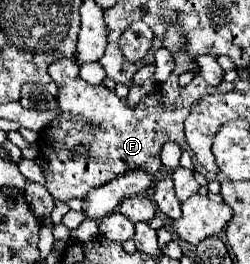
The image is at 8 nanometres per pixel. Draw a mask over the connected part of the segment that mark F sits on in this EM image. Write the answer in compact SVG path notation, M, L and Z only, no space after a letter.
M170 25L164 37L164 47L172 51L176 59L176 71L166 83L158 83L136 109L130 109L126 101L118 99L116 93L106 89L104 85L86 83L80 77L80 65L74 59L58 59L48 67L52 81L58 85L58 103L64 113L80 121L92 121L98 125L98 129L88 135L88 139L60 139L60 117L58 125L48 125L46 129L42 129L38 145L48 163L48 171L44 173L44 177L46 187L54 199L66 201L70 197L86 197L92 189L102 187L130 167L142 167L144 171L156 173L162 167L160 149L168 141L178 143L184 151L192 154L184 137L184 121L190 115L190 109L206 95L234 91L234 83L220 83L218 87L210 87L204 79L194 79L190 85L180 87L178 75L186 69L194 69L194 59L182 53L182 41L182 29L178 25Z

